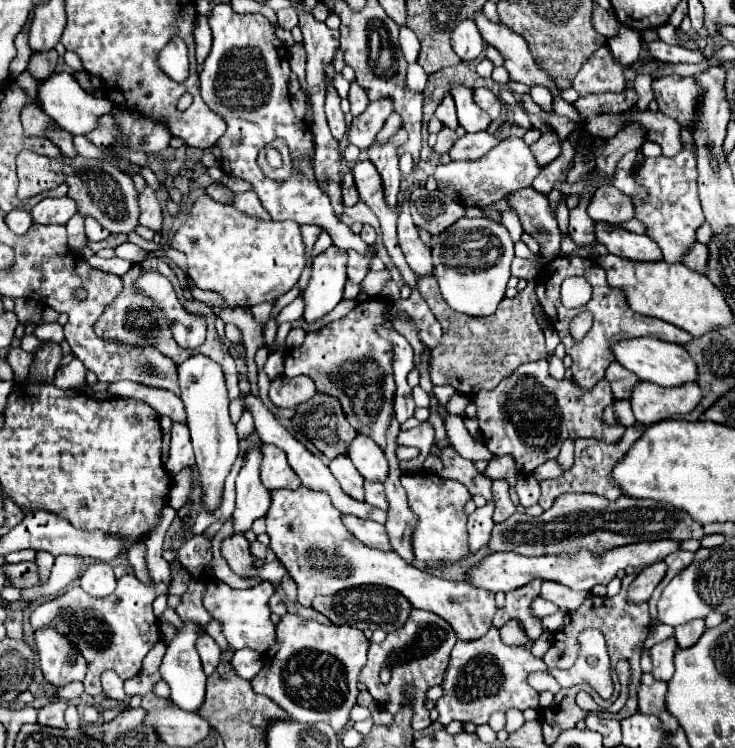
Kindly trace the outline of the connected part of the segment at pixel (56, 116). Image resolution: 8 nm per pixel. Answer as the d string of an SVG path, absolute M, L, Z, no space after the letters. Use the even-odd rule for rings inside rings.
M65 72L53 74L39 84L39 100L41 100L43 112L53 122L57 122L63 130L71 134L83 134L83 136L97 128L97 122L103 114L109 114L113 110L113 104L109 102L109 98L93 98L77 84L77 80L71 74L65 74Z

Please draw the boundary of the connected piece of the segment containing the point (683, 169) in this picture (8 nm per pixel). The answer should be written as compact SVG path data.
M681 150L673 158L645 158L641 168L633 170L633 178L645 188L645 198L631 196L635 218L645 224L645 234L657 242L665 262L681 262L681 258L697 242L695 232L703 226L705 216L697 194L697 158L691 150Z

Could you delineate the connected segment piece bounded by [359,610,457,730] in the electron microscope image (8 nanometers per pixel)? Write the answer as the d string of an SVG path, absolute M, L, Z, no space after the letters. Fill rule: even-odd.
M411 610L407 622L403 628L389 632L387 638L381 644L371 642L367 652L367 664L363 666L359 674L359 682L363 682L369 690L369 694L375 698L375 702L395 714L401 706L401 698L411 692L413 698L413 730L425 730L431 726L429 710L425 708L427 702L427 690L431 686L437 686L443 682L449 654L455 646L457 638L453 634L453 628L447 626L443 618L437 618L435 614L429 614L425 610ZM389 668L391 678L389 682L381 680L381 670Z

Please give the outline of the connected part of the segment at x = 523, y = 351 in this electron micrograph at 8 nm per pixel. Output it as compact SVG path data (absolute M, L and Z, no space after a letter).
M433 276L419 278L419 292L431 308L433 316L443 328L441 342L431 350L431 382L449 384L465 396L475 396L479 390L493 390L505 376L509 376L517 366L549 358L545 348L543 330L539 328L533 308L537 306L535 282L531 280L525 290L515 298L503 298L501 306L493 316L475 318L455 312L447 306L439 292L439 284Z

